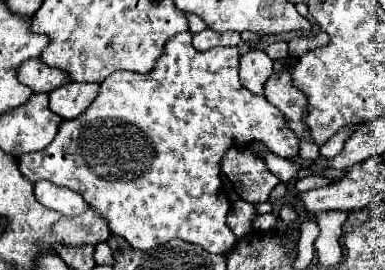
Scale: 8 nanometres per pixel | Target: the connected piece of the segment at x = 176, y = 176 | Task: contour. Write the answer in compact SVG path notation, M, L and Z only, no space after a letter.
M191 33L175 35L169 39L167 51L153 71L145 75L133 71L109 75L101 83L97 99L81 117L63 121L55 139L45 149L21 155L17 159L21 175L31 183L47 179L53 185L79 191L87 205L107 221L111 235L123 237L133 249L149 251L165 241L183 239L201 245L209 253L231 251L237 243L235 233L225 223L231 201L225 193L219 193L219 163L225 149L233 145L245 147L249 141L257 139L269 145L271 153L285 159L293 159L299 151L297 137L289 131L281 111L263 95L253 95L241 85L237 63L237 47L197 51L191 43Z

